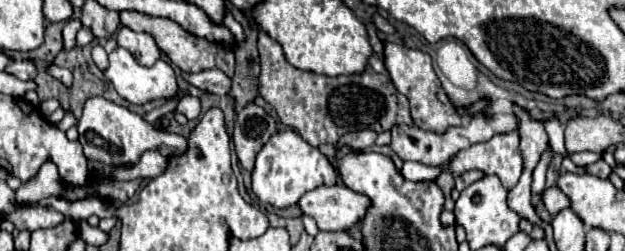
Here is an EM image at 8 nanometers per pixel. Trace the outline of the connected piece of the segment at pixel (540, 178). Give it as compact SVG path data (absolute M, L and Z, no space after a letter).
M547 150L543 156L541 156L541 160L539 160L539 164L537 164L537 168L535 168L535 172L533 172L533 184L531 184L531 194L533 194L533 198L537 200L539 198L539 194L541 194L541 190L545 190L545 174L547 174L547 168L549 168L549 162L551 162L551 150Z

